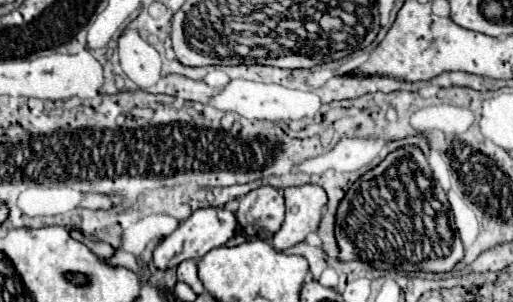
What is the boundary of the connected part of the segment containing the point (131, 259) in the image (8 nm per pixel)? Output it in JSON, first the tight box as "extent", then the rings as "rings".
{"extent":[100,247,148,283],"rings":[[[120,247],[120,249],[116,249],[112,257],[108,257],[108,259],[100,259],[100,261],[102,261],[104,265],[108,265],[108,267],[124,267],[124,269],[136,271],[136,273],[140,273],[142,283],[146,283],[146,281],[148,281],[148,269],[142,269],[142,267],[138,265],[138,261],[136,261],[136,255],[126,253],[122,247]]]}

